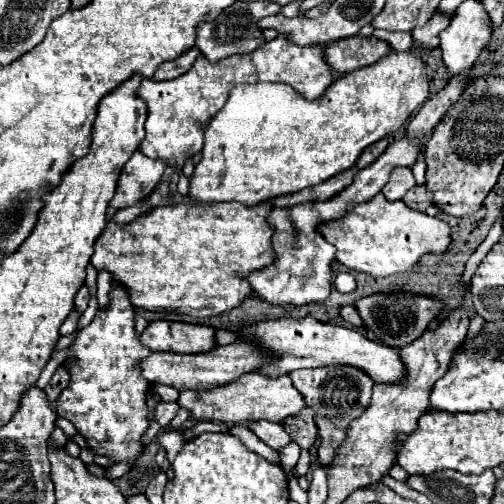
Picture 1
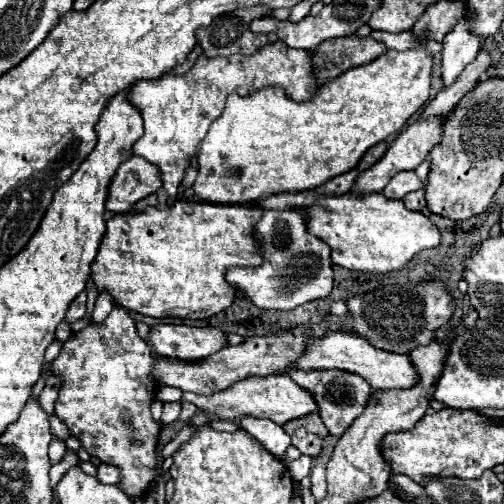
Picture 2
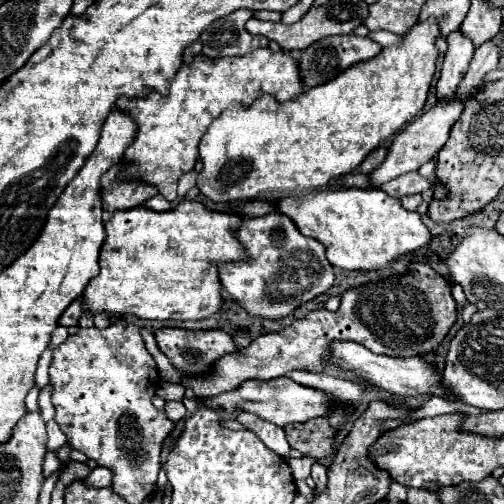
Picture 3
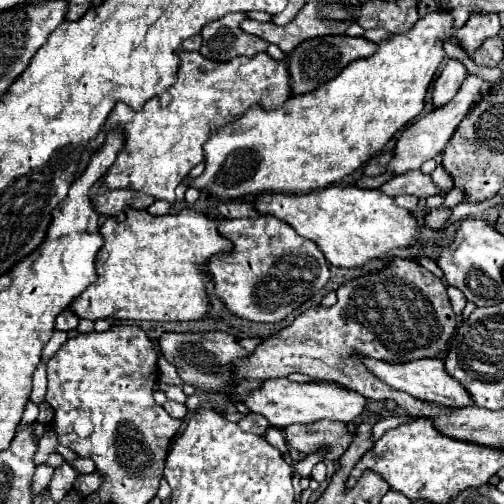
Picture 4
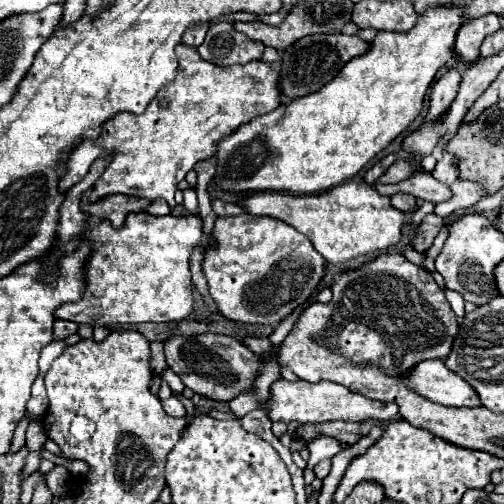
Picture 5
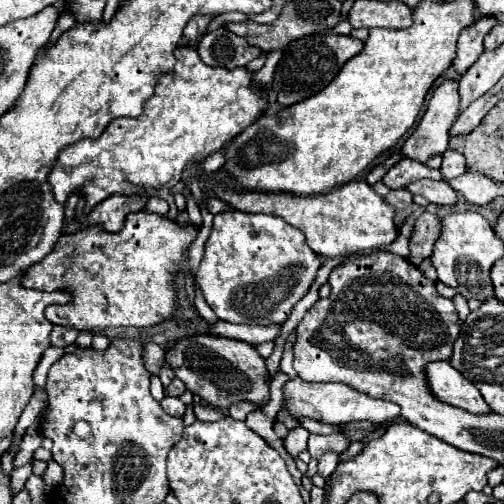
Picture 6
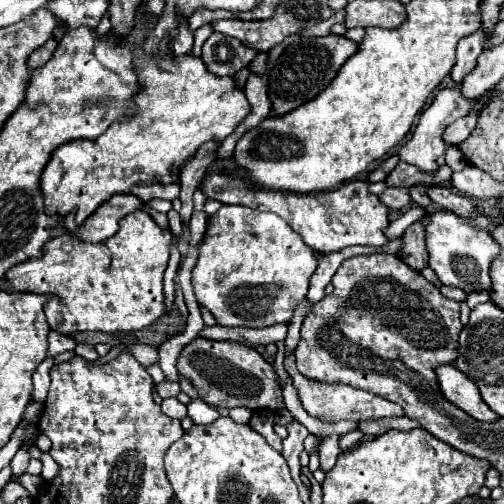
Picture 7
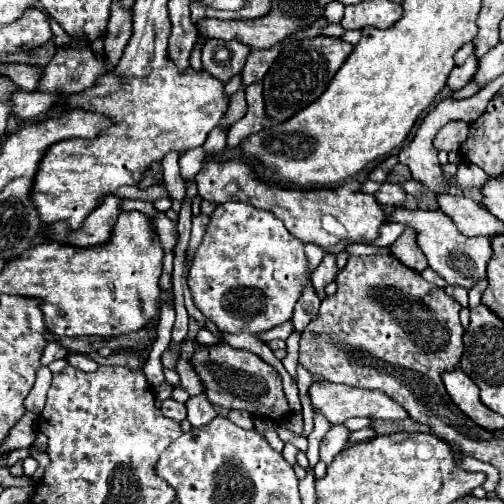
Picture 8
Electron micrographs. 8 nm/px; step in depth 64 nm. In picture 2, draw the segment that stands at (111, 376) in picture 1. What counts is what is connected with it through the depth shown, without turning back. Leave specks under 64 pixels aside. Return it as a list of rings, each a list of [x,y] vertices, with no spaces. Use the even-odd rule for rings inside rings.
[[[112,308],[102,324],[90,324],[80,332],[74,332],[66,342],[58,358],[54,360],[54,374],[62,376],[60,394],[56,400],[54,414],[64,420],[74,436],[80,438],[82,446],[90,456],[98,456],[106,464],[116,464],[122,468],[122,488],[130,498],[142,496],[154,480],[156,466],[156,440],[162,424],[152,420],[150,404],[154,400],[156,380],[150,376],[152,354],[148,344],[138,336],[130,312],[124,308]]]

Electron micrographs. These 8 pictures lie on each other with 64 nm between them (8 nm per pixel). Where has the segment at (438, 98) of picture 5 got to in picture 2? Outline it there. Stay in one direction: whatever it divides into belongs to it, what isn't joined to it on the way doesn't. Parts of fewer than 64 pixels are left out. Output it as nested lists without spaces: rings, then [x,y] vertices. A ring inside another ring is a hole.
[[[466,6],[464,16],[456,22],[452,32],[448,32],[442,40],[442,80],[444,86],[450,86],[458,74],[478,56],[482,42],[480,36],[470,32],[472,26],[472,10]]]

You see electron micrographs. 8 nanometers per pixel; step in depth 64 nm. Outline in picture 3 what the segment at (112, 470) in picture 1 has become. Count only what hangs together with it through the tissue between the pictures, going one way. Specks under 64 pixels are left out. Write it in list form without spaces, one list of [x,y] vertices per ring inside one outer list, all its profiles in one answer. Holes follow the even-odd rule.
[[[98,466],[83,480],[88,486],[95,488],[109,487],[111,485],[112,472],[105,467]]]

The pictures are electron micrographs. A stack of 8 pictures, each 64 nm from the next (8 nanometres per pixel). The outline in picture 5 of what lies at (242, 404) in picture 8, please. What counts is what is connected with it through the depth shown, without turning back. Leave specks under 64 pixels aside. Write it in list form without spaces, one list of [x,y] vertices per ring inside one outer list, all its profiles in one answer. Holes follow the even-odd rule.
[[[226,334],[172,336],[164,342],[164,352],[168,366],[192,392],[222,402],[232,400],[242,390],[248,390],[260,366],[260,358],[256,354],[252,354],[238,338]]]

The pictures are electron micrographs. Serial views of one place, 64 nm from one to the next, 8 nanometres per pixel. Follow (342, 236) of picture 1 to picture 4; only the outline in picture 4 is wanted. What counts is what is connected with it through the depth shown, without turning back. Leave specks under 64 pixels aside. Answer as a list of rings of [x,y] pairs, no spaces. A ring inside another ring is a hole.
[[[330,186],[324,192],[310,194],[264,194],[256,200],[256,208],[288,222],[300,236],[314,240],[326,260],[340,268],[362,268],[370,260],[382,258],[396,248],[410,248],[420,240],[416,216],[396,206],[394,198],[384,196],[380,190]]]

